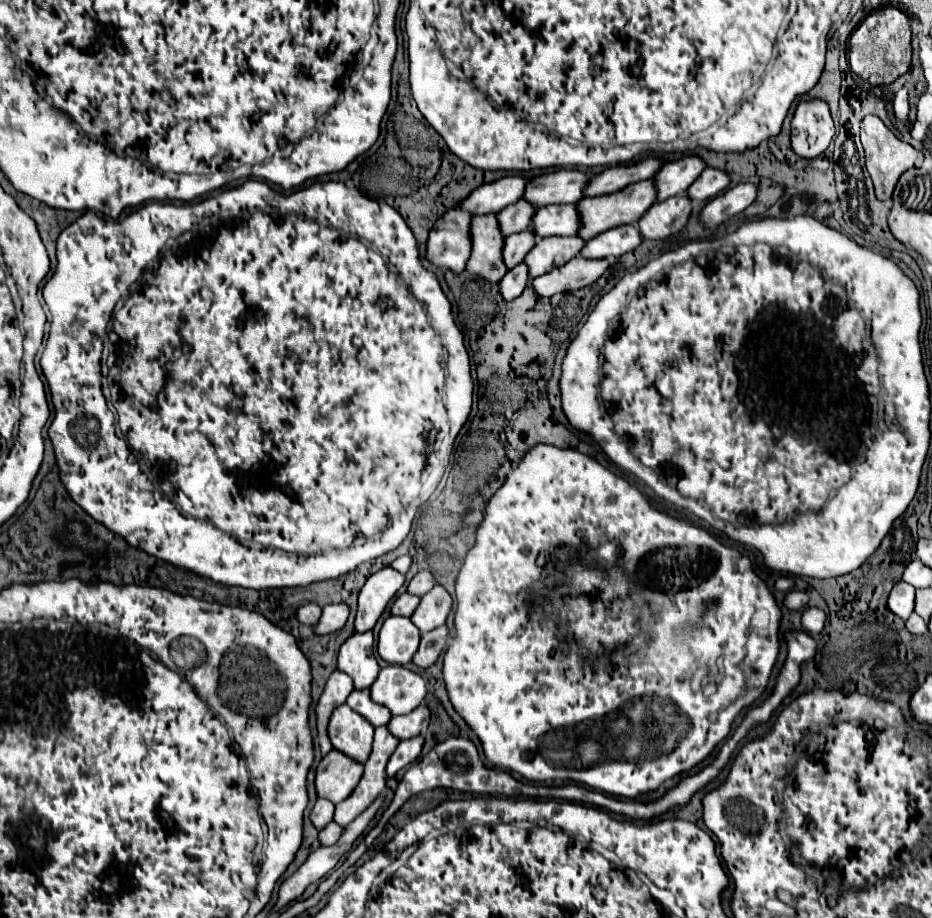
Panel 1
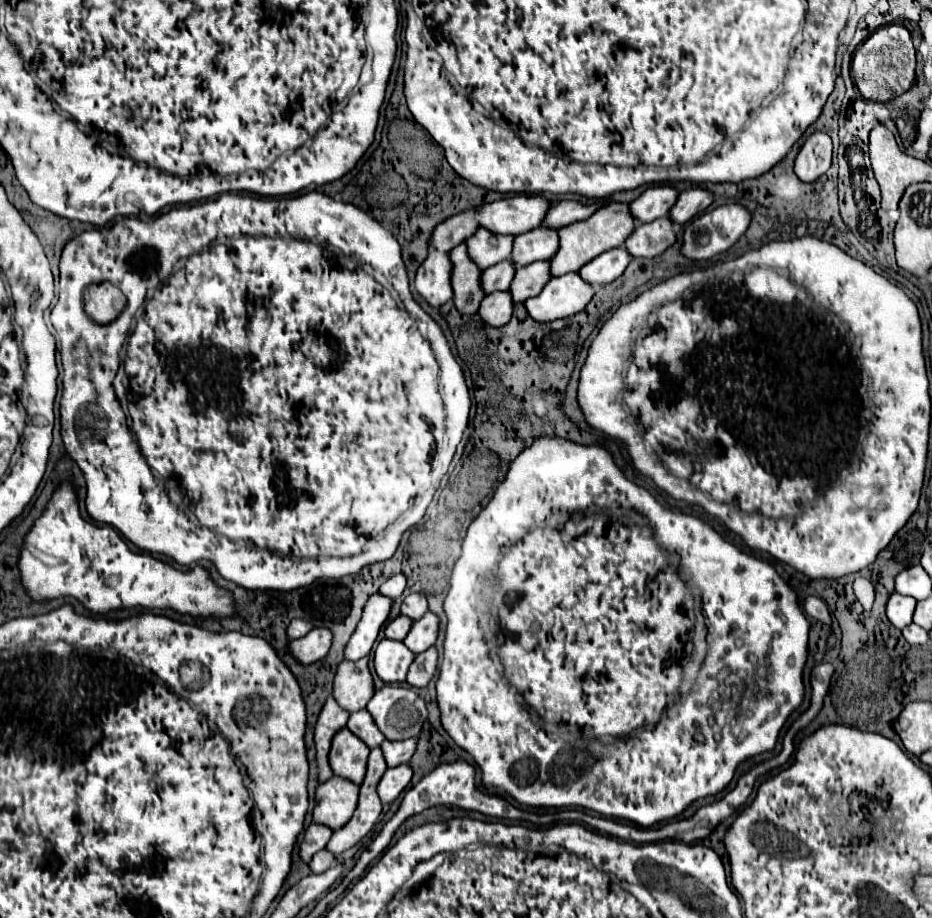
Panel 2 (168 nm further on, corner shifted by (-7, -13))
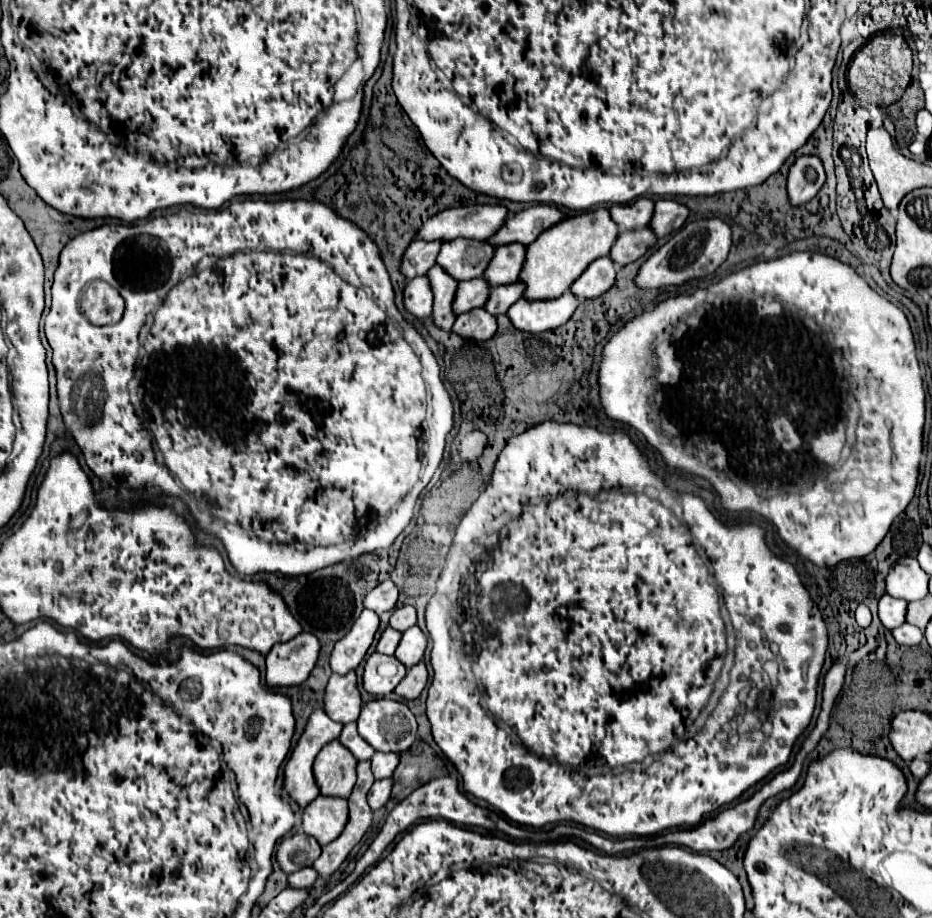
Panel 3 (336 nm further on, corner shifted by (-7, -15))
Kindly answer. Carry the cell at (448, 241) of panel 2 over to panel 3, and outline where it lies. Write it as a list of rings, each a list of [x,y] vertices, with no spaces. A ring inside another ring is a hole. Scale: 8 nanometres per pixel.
[[[413,241],[407,249],[405,255],[401,257],[401,275],[405,275],[407,281],[415,279],[417,275],[425,275],[435,265],[437,253],[439,253],[441,241]]]

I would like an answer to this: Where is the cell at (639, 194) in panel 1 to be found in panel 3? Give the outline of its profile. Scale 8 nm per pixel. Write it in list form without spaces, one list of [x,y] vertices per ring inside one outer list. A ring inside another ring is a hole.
[[[603,207],[567,217],[557,225],[545,229],[533,243],[525,247],[525,263],[519,275],[519,281],[525,285],[523,299],[545,301],[563,295],[571,287],[571,283],[589,267],[591,261],[609,255],[615,239],[617,225],[611,221],[609,211]]]

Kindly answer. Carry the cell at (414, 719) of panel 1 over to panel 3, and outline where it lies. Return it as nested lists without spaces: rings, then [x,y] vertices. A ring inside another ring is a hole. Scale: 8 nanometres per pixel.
[[[375,753],[371,757],[371,769],[375,779],[387,779],[393,775],[395,767],[399,763],[399,755],[397,753]]]

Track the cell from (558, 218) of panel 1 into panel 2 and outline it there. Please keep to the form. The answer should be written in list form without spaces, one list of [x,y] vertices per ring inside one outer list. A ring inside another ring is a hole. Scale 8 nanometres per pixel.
[[[537,227],[531,229],[529,233],[521,233],[515,237],[513,243],[513,263],[517,267],[529,265],[533,261],[543,261],[553,257],[557,253],[557,229],[549,227]]]

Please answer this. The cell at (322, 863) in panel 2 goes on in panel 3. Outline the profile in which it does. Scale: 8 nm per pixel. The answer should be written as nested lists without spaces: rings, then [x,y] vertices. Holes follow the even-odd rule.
[[[305,867],[305,869],[289,875],[287,881],[289,881],[289,887],[293,887],[293,889],[309,889],[315,883],[315,879],[317,879],[317,871],[311,867]]]

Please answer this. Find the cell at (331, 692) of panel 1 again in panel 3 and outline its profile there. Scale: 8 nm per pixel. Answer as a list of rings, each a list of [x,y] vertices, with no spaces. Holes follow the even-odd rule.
[[[317,709],[311,713],[305,729],[303,729],[303,735],[299,737],[293,753],[291,753],[291,759],[289,763],[285,765],[285,773],[283,773],[283,789],[289,793],[289,797],[299,805],[299,807],[307,807],[315,797],[319,797],[319,789],[317,789],[317,783],[315,783],[315,777],[313,777],[313,761],[317,757],[317,753],[327,745],[331,743],[333,739],[337,739],[337,735],[341,733],[343,725],[341,723],[333,723],[333,719],[327,717],[327,713],[323,709]]]

